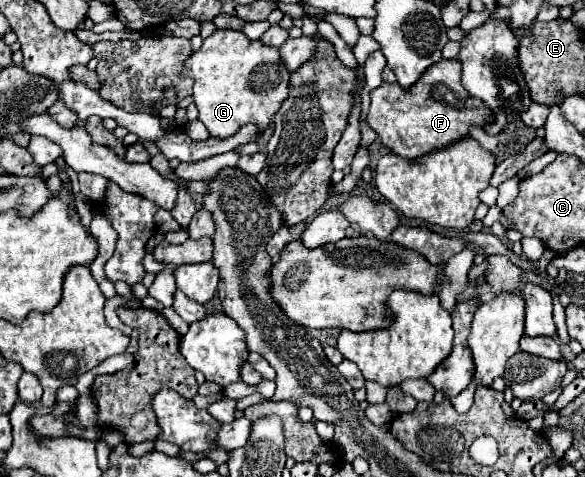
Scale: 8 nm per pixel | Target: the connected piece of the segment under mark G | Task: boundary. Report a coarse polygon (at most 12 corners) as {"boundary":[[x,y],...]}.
{"boundary":[[215,30],[189,56],[211,136],[265,130],[289,92],[279,48]]}

